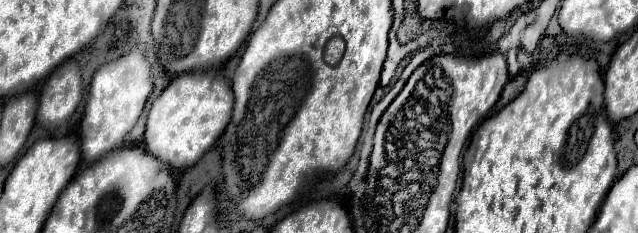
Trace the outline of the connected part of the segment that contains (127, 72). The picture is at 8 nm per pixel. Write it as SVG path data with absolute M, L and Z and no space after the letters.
M136 48L130 54L124 54L112 62L106 62L94 72L84 108L84 118L80 122L80 142L84 162L96 162L104 154L108 154L108 150L116 150L122 146L126 134L138 122L150 92L152 92L152 72L142 48Z

